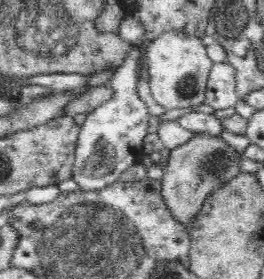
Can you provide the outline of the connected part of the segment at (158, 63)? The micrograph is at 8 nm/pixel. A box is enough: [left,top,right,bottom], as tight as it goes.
[143,30,214,109]

